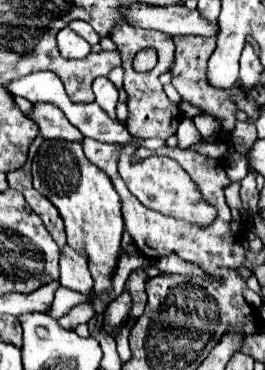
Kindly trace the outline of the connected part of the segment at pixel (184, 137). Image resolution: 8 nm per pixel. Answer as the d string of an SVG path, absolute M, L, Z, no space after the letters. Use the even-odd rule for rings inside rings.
M188 116L182 118L176 136L178 136L178 148L188 148L188 146L192 146L192 144L202 140L198 130L196 130L196 126L194 126L194 118L188 118Z

